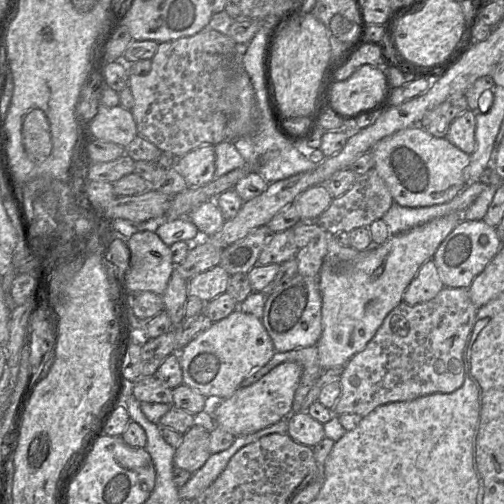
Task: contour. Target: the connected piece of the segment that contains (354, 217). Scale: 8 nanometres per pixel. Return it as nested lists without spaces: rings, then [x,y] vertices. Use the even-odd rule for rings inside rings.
[[[375,170],[359,175],[354,185],[342,196],[333,199],[330,206],[316,219],[317,224],[330,234],[340,231],[351,232],[359,227],[369,227],[374,221],[382,219],[394,203],[393,197],[382,178]]]

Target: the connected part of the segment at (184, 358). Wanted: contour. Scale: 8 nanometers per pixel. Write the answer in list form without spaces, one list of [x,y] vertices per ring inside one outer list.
[[[239,309],[212,323],[178,352],[184,384],[204,397],[230,397],[253,371],[269,362],[275,349],[261,319]]]

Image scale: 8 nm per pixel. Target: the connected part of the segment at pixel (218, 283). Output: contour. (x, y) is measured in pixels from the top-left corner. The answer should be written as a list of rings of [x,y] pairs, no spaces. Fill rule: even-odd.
[[[215,266],[187,280],[189,297],[198,297],[207,303],[226,292],[230,275],[221,266]]]

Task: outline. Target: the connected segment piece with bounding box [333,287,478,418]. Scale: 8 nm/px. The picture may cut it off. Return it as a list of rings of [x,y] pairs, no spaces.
[[[444,287],[432,300],[413,306],[401,302],[365,349],[344,365],[339,376],[341,395],[333,414],[359,414],[363,418],[388,403],[456,390],[464,381],[464,351],[477,309],[466,288]]]

